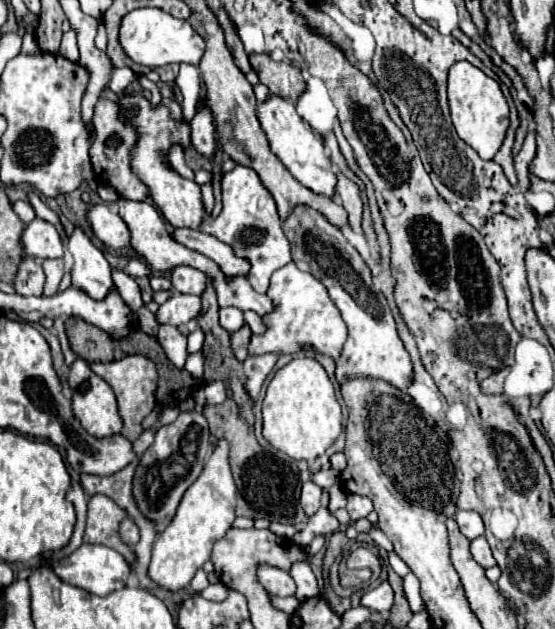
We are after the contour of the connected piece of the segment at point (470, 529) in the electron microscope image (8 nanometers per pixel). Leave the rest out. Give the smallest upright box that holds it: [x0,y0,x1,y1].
[455,509,485,541]

